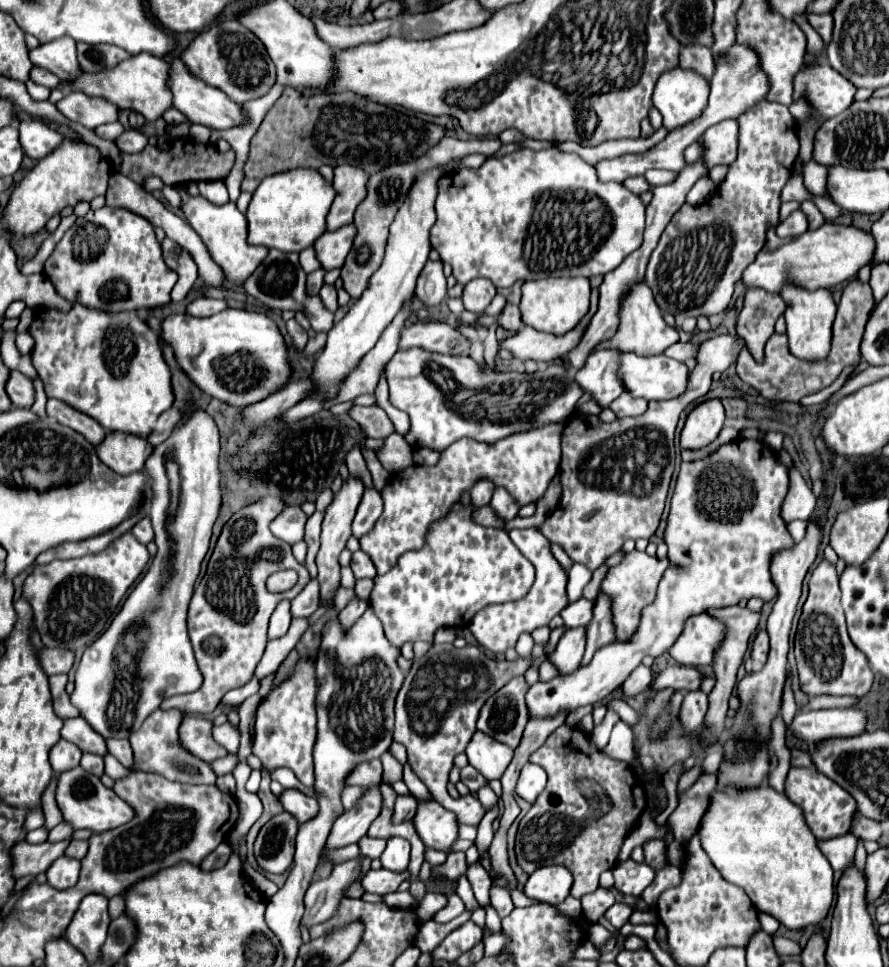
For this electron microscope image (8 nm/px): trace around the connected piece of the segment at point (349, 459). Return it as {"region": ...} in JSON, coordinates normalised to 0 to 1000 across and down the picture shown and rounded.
{"region":[[[396,463],[396,467],[389,469],[389,482],[396,490],[405,490],[405,494],[409,496],[409,503],[418,503],[418,494],[416,494],[416,488],[412,484],[412,478],[407,474],[407,467],[405,463]]]}

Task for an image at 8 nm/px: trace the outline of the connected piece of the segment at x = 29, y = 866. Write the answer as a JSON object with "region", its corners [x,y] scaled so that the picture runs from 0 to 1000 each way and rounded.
{"region":[[[74,867],[70,871],[47,871],[47,873],[31,873],[25,869],[13,877],[13,891],[16,891],[16,906],[25,908],[31,904],[47,904],[54,900],[54,896],[72,883],[81,867]]]}

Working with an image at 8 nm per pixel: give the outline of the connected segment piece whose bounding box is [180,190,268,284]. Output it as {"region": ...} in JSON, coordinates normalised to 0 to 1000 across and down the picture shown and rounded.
{"region":[[[202,196],[202,203],[205,203],[205,219],[207,219],[211,232],[220,238],[220,242],[229,250],[236,267],[250,277],[250,281],[259,294],[274,294],[301,265],[301,256],[281,254],[277,250],[277,244],[279,244],[277,223],[265,215],[263,209],[243,213],[243,211],[236,211],[232,205],[227,205],[227,203],[218,205],[207,196]]]}

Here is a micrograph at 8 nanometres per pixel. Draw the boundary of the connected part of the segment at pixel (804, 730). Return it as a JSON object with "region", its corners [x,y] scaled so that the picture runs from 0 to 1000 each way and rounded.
{"region":[[[938,732],[938,734],[909,734],[895,738],[886,755],[893,761],[918,769],[929,763],[963,761],[974,755],[976,740],[972,734],[963,732]]]}

